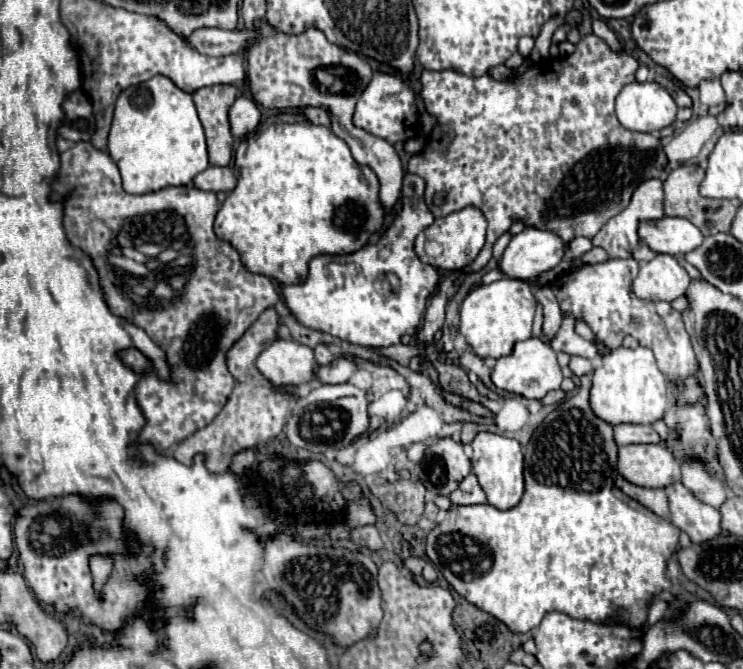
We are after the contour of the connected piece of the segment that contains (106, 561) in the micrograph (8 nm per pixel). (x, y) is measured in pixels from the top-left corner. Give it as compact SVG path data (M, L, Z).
M94 554L90 556L90 572L92 572L92 578L94 578L94 592L100 594L104 584L108 582L110 574L112 574L112 568L114 568L114 556L110 554Z

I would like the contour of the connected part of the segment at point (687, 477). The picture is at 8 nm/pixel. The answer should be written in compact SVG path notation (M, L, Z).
M700 462L682 464L682 484L704 504L720 508L726 500L726 484L722 476L712 476Z

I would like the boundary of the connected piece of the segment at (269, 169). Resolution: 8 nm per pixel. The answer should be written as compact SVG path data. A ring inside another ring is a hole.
M282 114L282 116L270 116L270 118L266 118L260 124L260 128L254 132L254 136L248 138L248 142L246 142L246 156L242 156L242 164L236 168L236 176L238 176L238 184L226 196L226 202L218 210L216 222L214 222L214 232L216 232L216 236L220 240L230 242L240 252L242 264L250 272L264 274L264 276L268 276L272 280L278 280L280 284L300 284L300 282L304 282L306 274L308 274L308 262L314 256L320 256L320 254L350 254L350 252L360 250L370 240L372 234L380 232L380 228L384 224L384 206L380 204L380 198L378 198L380 182L378 182L378 176L372 172L372 168L358 166L358 162L352 158L350 148L348 148L348 144L344 140L336 138L332 134L332 130L326 128L326 126L314 126L314 124L310 124L300 114Z

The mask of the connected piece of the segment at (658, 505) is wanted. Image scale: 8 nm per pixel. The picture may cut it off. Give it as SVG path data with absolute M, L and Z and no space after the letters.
M622 476L616 478L616 486L628 494L630 498L638 500L640 504L644 504L646 508L650 508L654 514L658 516L664 516L668 518L670 512L668 512L668 498L666 498L666 492L662 488L656 488L656 490L650 490L650 488L642 488L642 486L636 486L636 484L630 484L628 480L624 480Z

